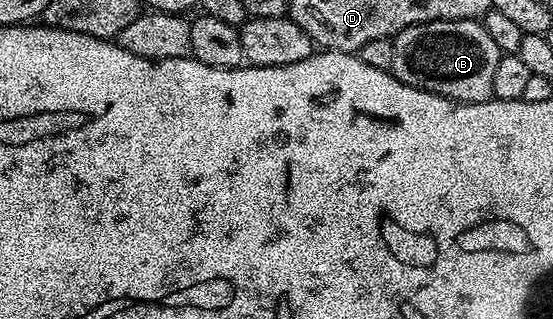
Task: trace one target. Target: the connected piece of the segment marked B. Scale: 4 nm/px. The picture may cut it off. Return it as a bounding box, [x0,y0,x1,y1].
[393,20,501,101]

